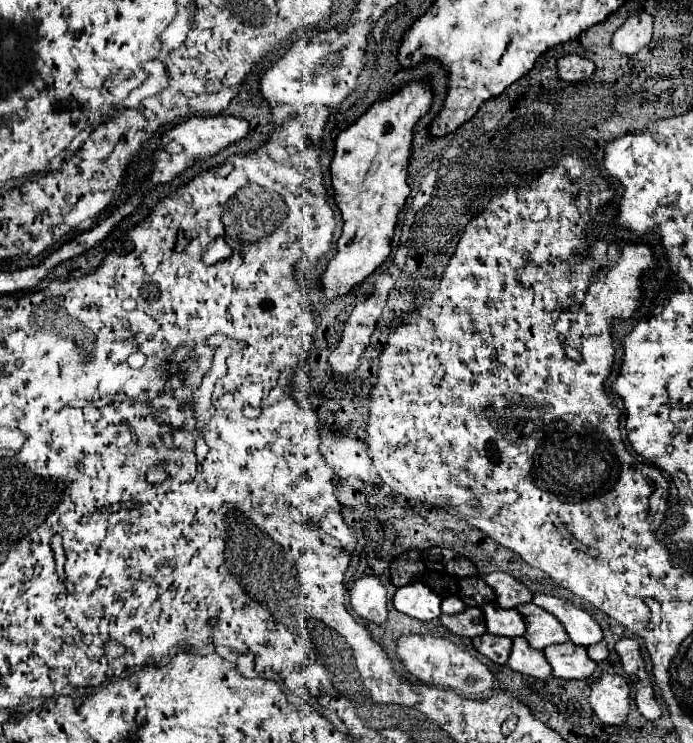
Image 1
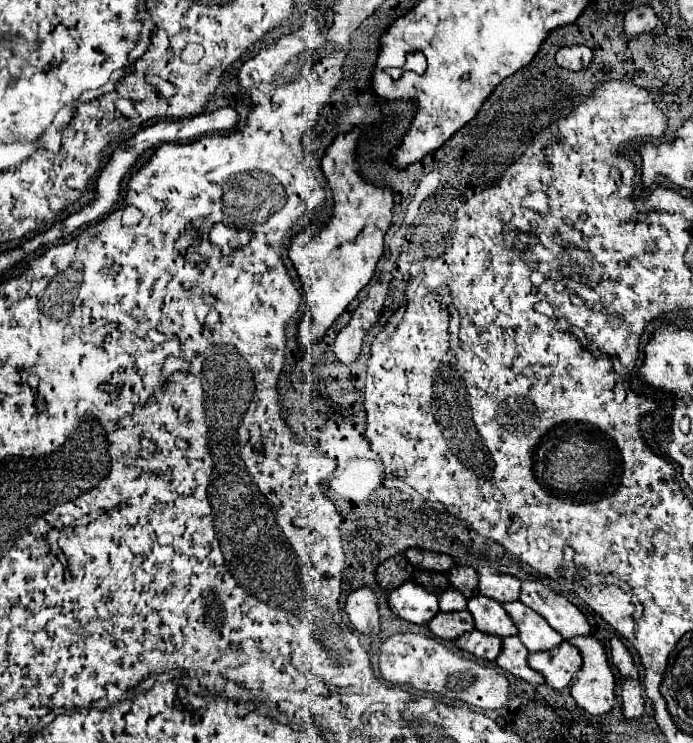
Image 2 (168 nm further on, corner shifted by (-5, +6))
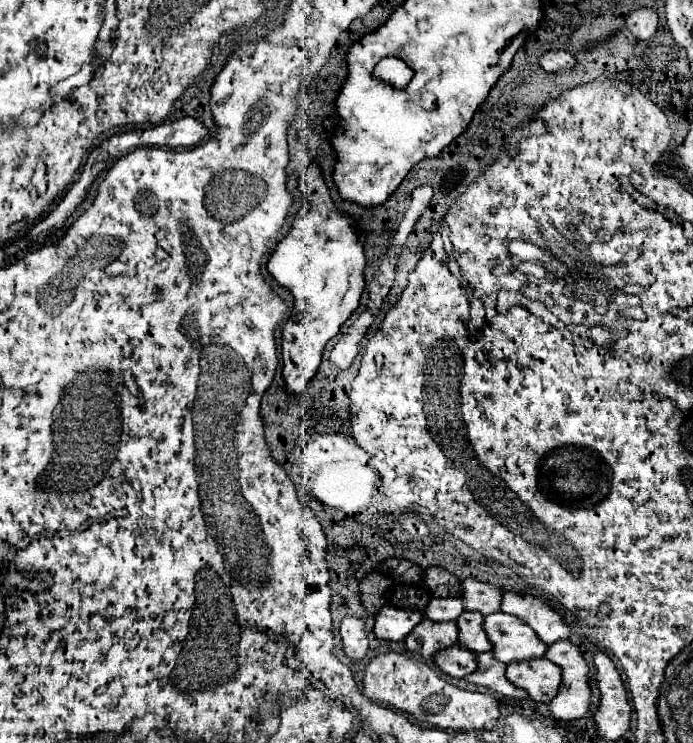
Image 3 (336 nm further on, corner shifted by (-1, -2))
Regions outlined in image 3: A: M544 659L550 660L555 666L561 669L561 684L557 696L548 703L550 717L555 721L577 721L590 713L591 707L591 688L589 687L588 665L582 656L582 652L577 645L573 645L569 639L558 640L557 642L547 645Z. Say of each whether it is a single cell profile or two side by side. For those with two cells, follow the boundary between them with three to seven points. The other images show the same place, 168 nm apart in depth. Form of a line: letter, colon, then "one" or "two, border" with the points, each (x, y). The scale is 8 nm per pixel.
A: one

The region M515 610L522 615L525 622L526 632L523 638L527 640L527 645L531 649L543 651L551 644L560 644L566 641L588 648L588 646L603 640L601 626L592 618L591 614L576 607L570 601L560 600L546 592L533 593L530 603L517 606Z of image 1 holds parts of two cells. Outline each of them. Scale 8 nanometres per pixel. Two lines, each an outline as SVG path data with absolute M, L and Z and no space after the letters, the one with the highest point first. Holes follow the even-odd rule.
M545 592L533 593L530 603L554 615L554 619L562 624L569 641L573 644L588 648L603 640L603 631L599 623L591 614L570 601L560 600Z
M527 603L517 606L515 610L522 615L525 622L526 632L523 638L531 649L543 651L551 644L569 641L562 624L543 608Z

